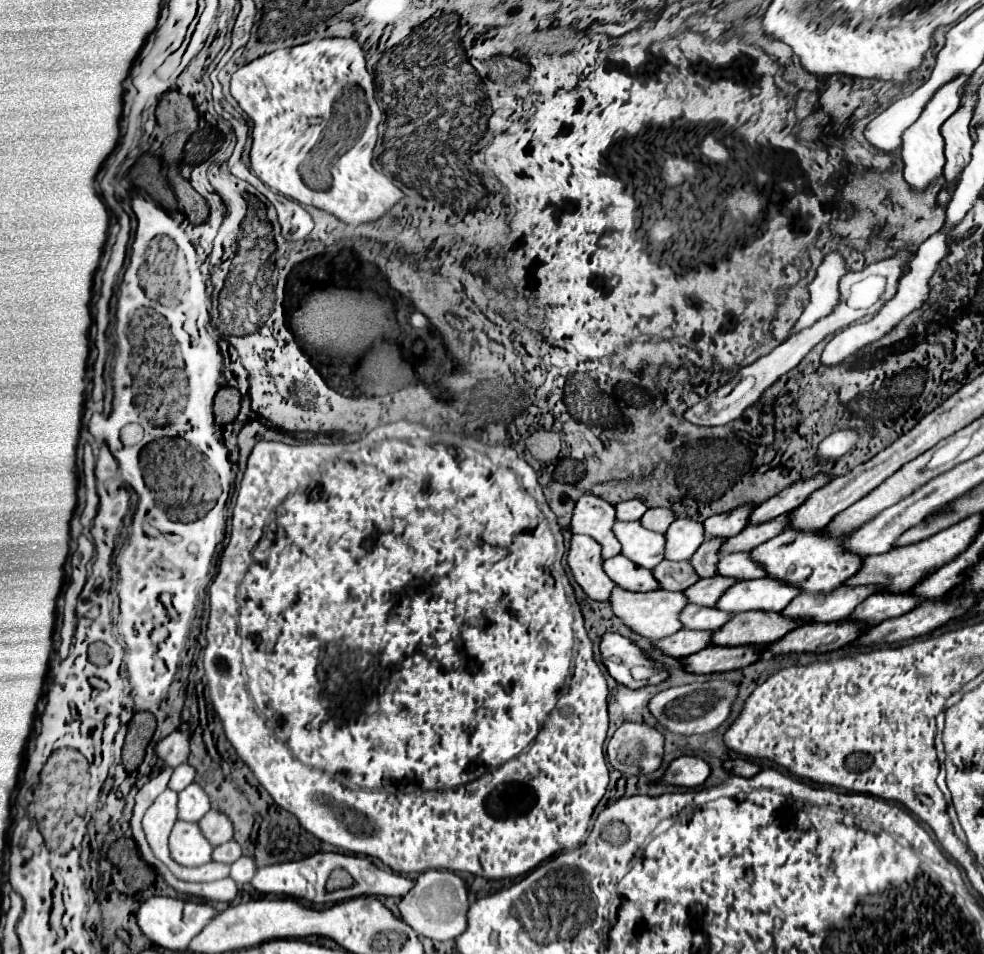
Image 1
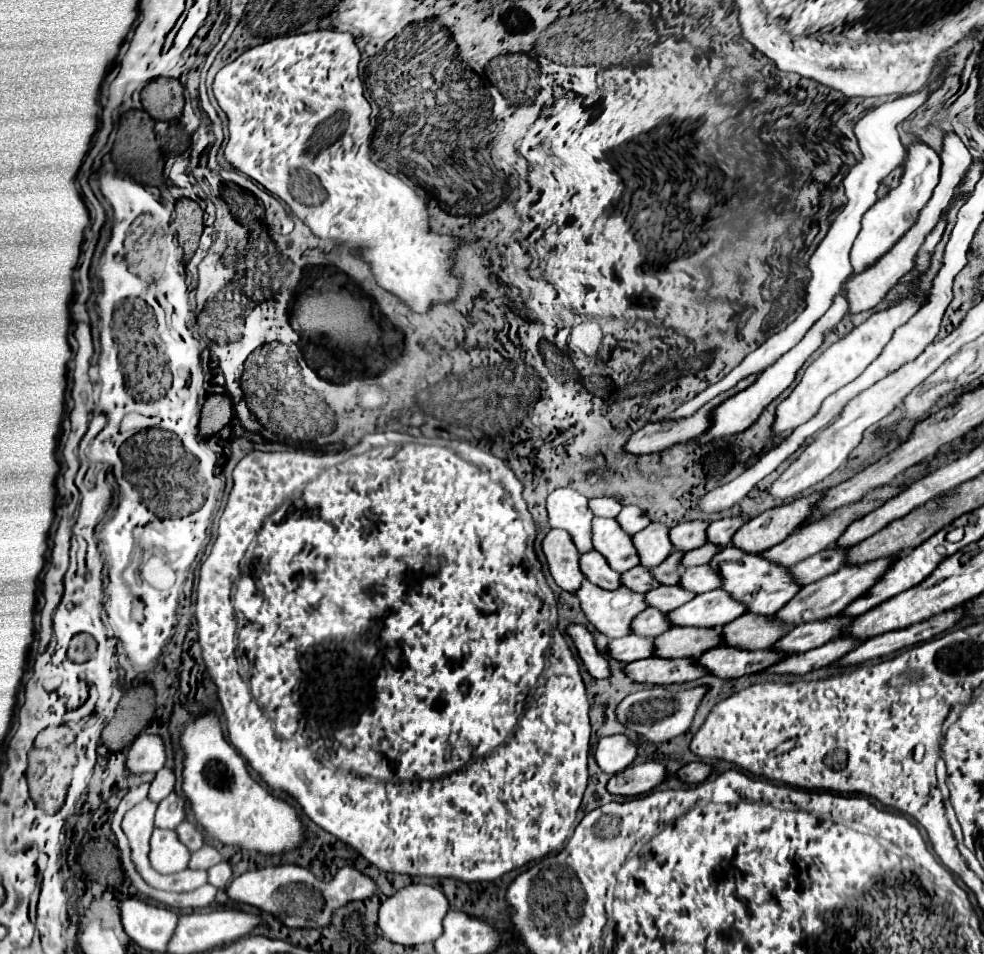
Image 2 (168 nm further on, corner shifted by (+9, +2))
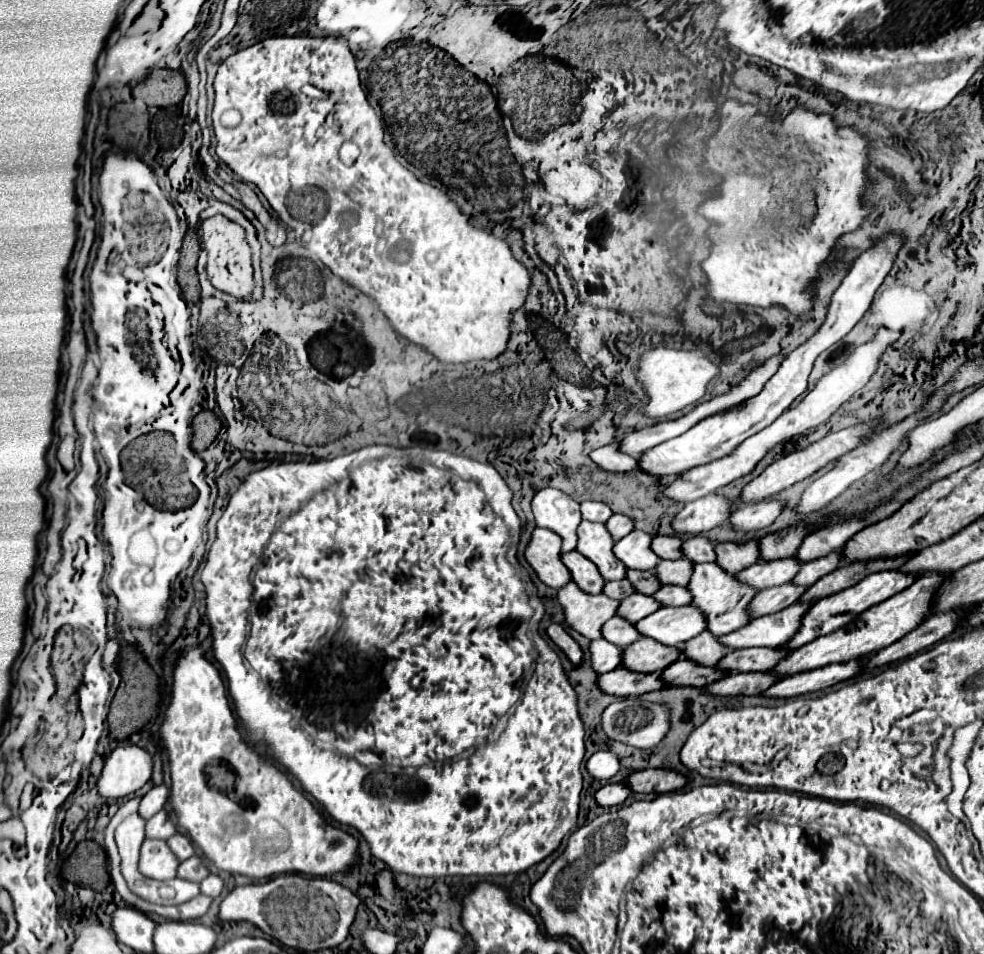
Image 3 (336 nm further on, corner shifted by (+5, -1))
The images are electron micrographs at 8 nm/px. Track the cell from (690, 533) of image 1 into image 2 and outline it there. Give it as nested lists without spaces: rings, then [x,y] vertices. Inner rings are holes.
[[[661,522],[649,524],[639,534],[633,534],[633,546],[639,554],[639,564],[653,568],[659,566],[669,552],[673,550],[673,544],[669,540],[669,528]]]

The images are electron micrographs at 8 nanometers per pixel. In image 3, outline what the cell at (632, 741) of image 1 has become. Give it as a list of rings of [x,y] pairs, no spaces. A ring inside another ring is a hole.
[[[597,751],[589,761],[587,761],[587,771],[595,779],[611,779],[615,773],[621,769],[621,761],[613,751]]]

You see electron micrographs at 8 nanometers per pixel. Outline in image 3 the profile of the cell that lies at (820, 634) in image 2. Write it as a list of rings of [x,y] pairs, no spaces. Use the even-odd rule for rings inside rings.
[[[751,647],[751,649],[737,649],[727,653],[723,661],[719,661],[719,669],[731,669],[731,673],[739,671],[765,671],[773,669],[787,657],[787,649],[767,649],[767,647]]]

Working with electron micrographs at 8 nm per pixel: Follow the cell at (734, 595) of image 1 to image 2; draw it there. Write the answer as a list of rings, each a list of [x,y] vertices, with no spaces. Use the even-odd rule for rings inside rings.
[[[709,590],[707,594],[699,594],[691,602],[667,612],[667,620],[675,628],[715,628],[735,620],[741,614],[745,614],[745,606],[741,602],[737,602],[723,590]]]

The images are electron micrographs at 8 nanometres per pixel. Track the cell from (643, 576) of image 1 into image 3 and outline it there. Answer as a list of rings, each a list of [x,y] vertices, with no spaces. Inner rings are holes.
[[[575,551],[575,553],[563,553],[563,563],[567,565],[567,569],[573,575],[573,581],[581,589],[585,589],[591,595],[603,593],[605,579],[599,573],[599,569],[595,567],[595,563],[591,563],[591,559],[587,559],[579,551]]]

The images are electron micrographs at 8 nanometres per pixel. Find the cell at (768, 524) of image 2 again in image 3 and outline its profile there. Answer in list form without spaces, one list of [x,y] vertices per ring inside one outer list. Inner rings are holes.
[[[749,539],[745,543],[717,543],[717,563],[721,569],[727,569],[727,573],[739,573],[759,561],[759,539]]]

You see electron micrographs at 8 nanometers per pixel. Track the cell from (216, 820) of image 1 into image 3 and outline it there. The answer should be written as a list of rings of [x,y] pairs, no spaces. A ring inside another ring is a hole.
[[[175,833],[173,837],[167,839],[167,845],[171,847],[171,851],[179,857],[179,861],[185,861],[189,859],[191,855],[195,855],[195,847],[193,847],[193,841],[183,835],[183,833]]]

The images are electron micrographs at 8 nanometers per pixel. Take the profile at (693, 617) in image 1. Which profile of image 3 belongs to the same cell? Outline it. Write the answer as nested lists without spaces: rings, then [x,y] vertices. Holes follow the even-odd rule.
[[[613,617],[613,621],[607,621],[607,625],[603,625],[603,637],[607,641],[619,645],[619,647],[627,647],[627,645],[635,643],[643,635],[635,627],[635,623],[627,621],[623,617]]]

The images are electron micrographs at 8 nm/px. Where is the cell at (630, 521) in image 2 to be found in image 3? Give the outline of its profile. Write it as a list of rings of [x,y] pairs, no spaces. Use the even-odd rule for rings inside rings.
[[[613,515],[607,523],[605,523],[605,527],[609,529],[609,533],[619,541],[619,539],[623,539],[625,535],[629,535],[635,527],[633,527],[633,521],[627,517],[627,515]]]

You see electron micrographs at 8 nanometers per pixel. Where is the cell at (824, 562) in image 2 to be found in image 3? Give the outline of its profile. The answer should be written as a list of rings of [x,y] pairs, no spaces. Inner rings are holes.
[[[793,581],[777,585],[777,587],[763,589],[759,593],[759,597],[755,597],[755,609],[751,609],[751,615],[761,617],[761,615],[775,613],[779,609],[785,609],[785,607],[797,603],[805,591],[807,591],[807,587],[795,585]]]

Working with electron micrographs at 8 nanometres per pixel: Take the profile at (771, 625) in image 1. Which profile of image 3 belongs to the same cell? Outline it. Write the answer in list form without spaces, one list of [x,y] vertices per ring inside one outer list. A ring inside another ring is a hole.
[[[641,637],[635,645],[629,645],[623,651],[623,667],[639,673],[661,673],[671,663],[681,659],[679,647],[661,645],[651,637]]]

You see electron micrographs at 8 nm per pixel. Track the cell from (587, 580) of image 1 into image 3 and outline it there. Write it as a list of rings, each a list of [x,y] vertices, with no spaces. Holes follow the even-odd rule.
[[[547,529],[533,531],[533,539],[525,551],[525,557],[539,579],[553,589],[561,589],[573,579],[569,569],[561,561],[561,537]]]

